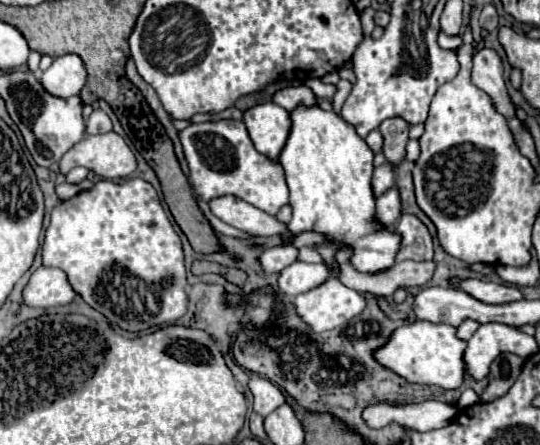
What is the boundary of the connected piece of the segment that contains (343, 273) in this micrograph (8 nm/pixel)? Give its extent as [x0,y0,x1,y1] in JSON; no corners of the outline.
[334,251,434,295]

